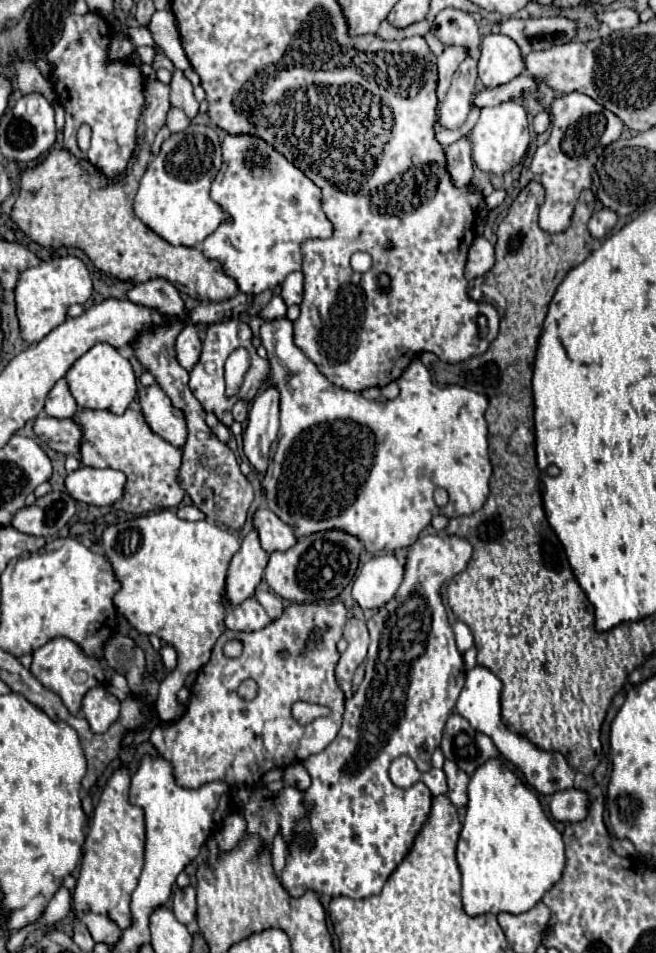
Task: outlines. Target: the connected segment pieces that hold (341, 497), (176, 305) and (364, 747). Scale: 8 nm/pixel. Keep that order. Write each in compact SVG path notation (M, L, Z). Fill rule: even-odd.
M279 318L279 320L269 320L261 326L261 342L267 350L267 362L269 362L269 376L265 382L269 382L271 388L279 388L281 394L281 428L279 428L279 440L277 440L277 448L273 452L273 462L267 470L267 476L263 478L261 486L265 490L265 498L267 498L267 508L271 512L275 512L285 524L293 526L297 538L305 538L309 534L315 532L325 532L325 530L341 530L347 532L355 538L359 538L365 546L365 550L369 554L377 554L379 550L401 550L401 548L409 548L419 534L429 526L431 518L437 514L443 514L447 518L455 518L455 516L467 516L471 512L477 512L479 508L483 508L487 496L489 496L489 478L491 478L491 464L489 464L489 454L487 454L487 422L485 422L485 408L487 408L487 398L483 394L471 392L463 386L445 386L439 388L431 382L429 378L429 370L419 362L413 360L409 364L409 368L403 372L403 376L397 380L401 394L395 400L365 400L361 394L357 392L349 392L343 388L337 388L335 384L331 384L317 368L315 364L295 346L293 342L293 322L287 318ZM435 488L445 488L449 492L449 502L445 508L439 508L433 502L433 492Z
M153 278L147 282L135 284L127 292L127 298L135 304L159 310L167 316L175 316L181 322L189 324L189 310L185 308L185 302L181 300L177 288L163 278Z
M423 536L407 554L405 578L395 598L387 602L373 618L369 618L369 654L365 662L365 678L347 702L345 720L337 738L319 754L309 756L303 764L311 774L311 786L305 790L305 802L311 806L309 818L301 820L297 832L311 830L315 834L313 852L301 850L297 844L289 846L287 866L281 874L281 884L291 898L303 896L307 890L321 890L329 896L367 898L383 890L383 884L391 872L403 862L403 856L411 850L415 836L421 832L431 812L431 792L419 780L411 788L397 788L389 780L389 764L409 754L419 772L431 768L431 754L441 744L441 732L453 714L455 700L463 688L465 662L459 654L453 638L453 630L447 622L447 612L439 596L443 582L467 568L471 558L471 544L457 536Z

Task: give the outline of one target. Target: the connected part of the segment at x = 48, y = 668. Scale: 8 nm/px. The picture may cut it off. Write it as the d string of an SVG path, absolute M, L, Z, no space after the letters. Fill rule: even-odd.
M63 636L51 638L45 646L41 646L39 650L33 652L31 672L43 686L51 688L53 692L57 692L61 696L63 704L69 708L71 714L77 714L81 710L81 700L89 688L105 682L105 674L99 666L99 660L95 656L87 656L83 652L83 648L79 648L79 644L75 644Z

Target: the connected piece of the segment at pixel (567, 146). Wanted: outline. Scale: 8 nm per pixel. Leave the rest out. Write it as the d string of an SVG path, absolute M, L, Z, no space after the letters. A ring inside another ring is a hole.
M581 92L557 96L551 102L547 114L553 120L553 130L549 134L549 140L537 148L531 170L533 174L537 174L539 182L545 188L545 204L539 212L539 226L545 232L563 232L571 222L579 194L591 186L591 172L597 160L597 150L603 150L607 144L615 142L621 136L623 122L613 112Z

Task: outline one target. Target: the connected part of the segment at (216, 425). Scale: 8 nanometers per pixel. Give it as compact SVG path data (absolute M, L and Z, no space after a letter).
M209 412L209 414L207 414L207 422L209 422L209 428L211 428L211 432L213 432L213 434L215 434L215 436L217 436L221 442L227 442L227 440L231 438L231 432L229 432L229 428L227 428L225 424L221 424L213 412Z

